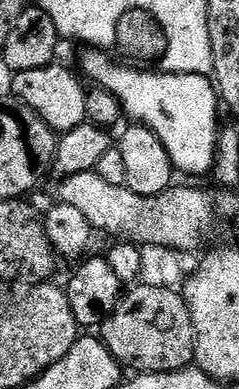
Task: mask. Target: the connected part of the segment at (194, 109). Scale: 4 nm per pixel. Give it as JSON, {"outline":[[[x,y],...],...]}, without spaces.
{"outline":[[[105,50],[82,51],[79,56],[80,75],[86,81],[94,80],[92,83],[96,87],[110,92],[121,104],[122,113],[128,118],[130,116],[130,121],[152,130],[159,142],[163,142],[178,173],[208,177],[217,157],[219,135],[219,97],[214,81],[207,76],[175,74],[164,70],[140,72],[140,67],[125,62],[116,64],[109,55]]]}

